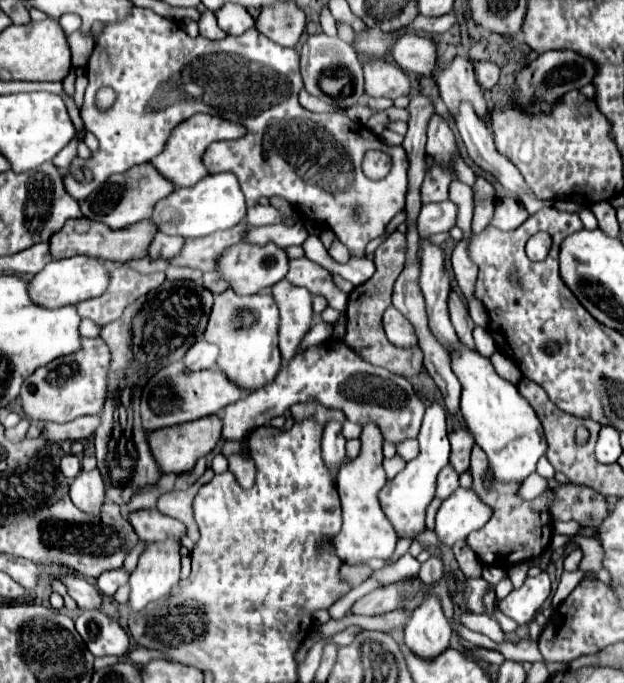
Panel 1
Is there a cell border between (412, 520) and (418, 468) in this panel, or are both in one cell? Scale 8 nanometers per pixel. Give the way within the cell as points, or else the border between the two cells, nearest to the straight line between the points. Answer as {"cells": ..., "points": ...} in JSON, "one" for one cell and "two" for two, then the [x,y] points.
{"cells":"one","points":[[414,493]]}

